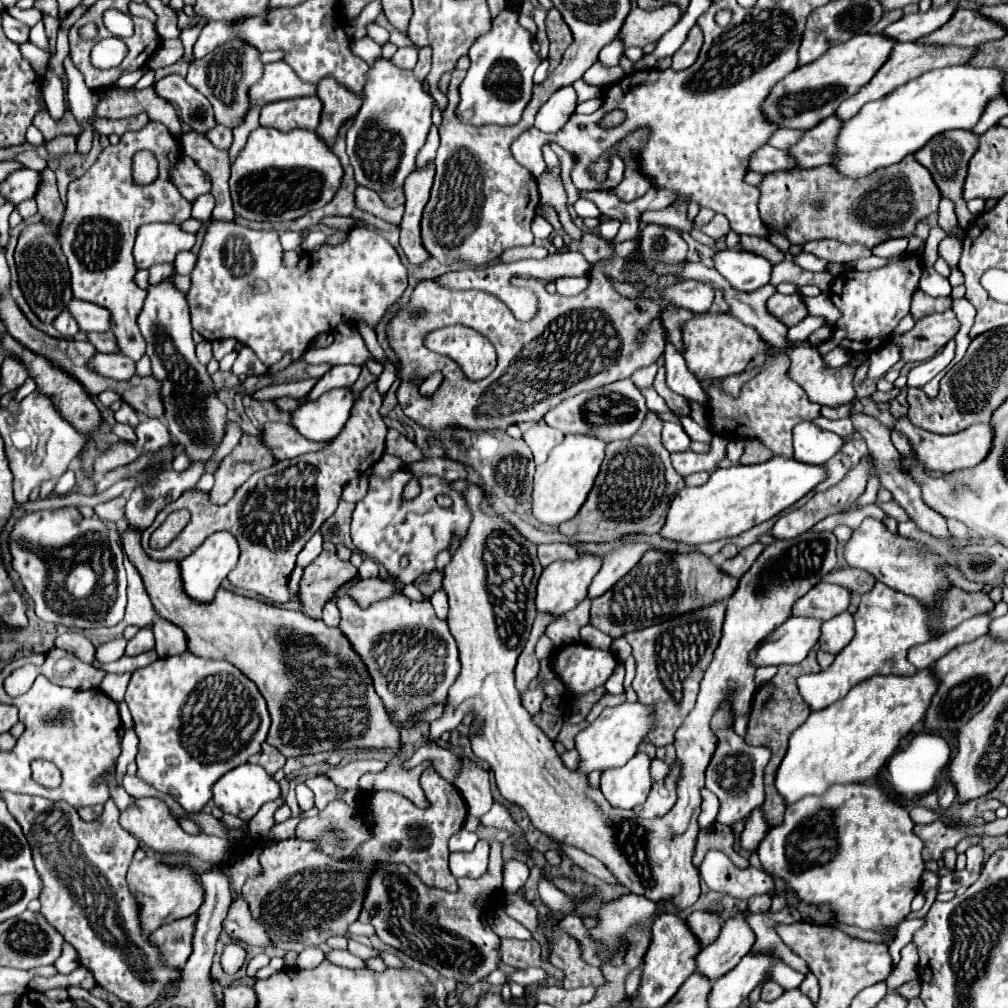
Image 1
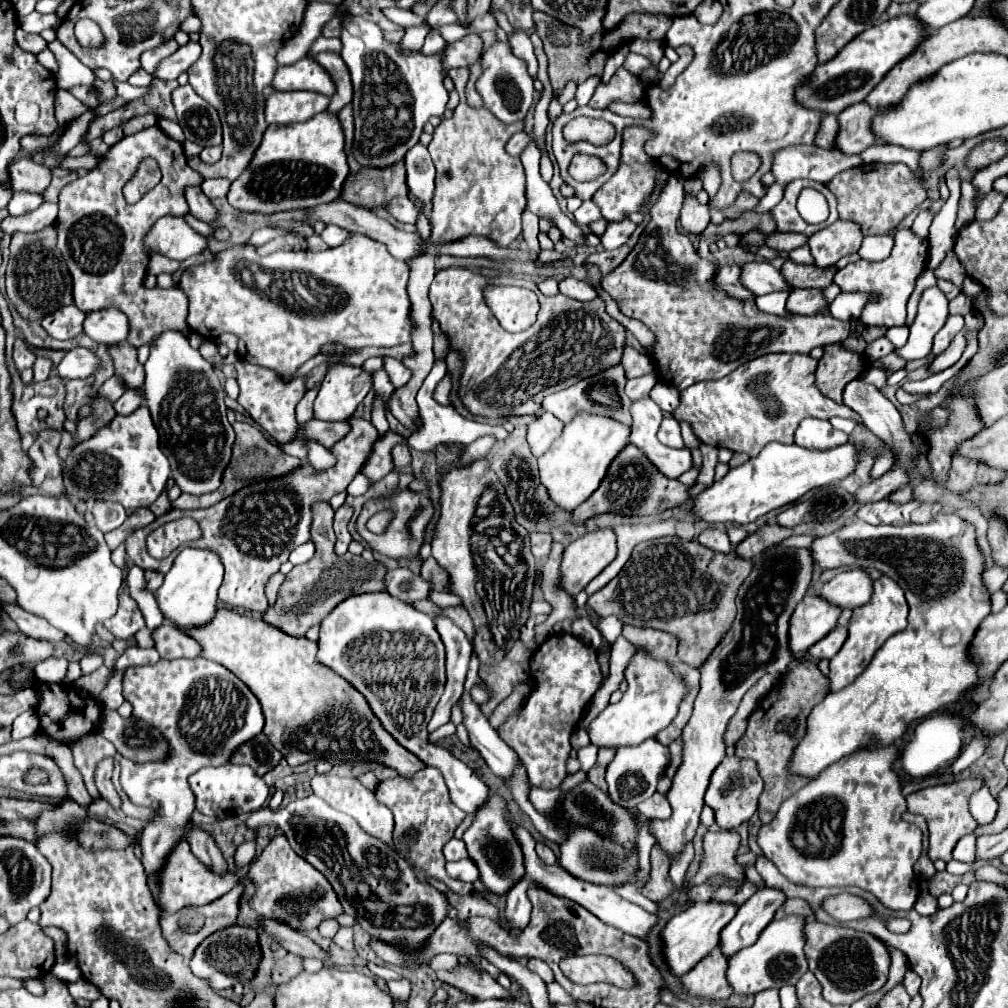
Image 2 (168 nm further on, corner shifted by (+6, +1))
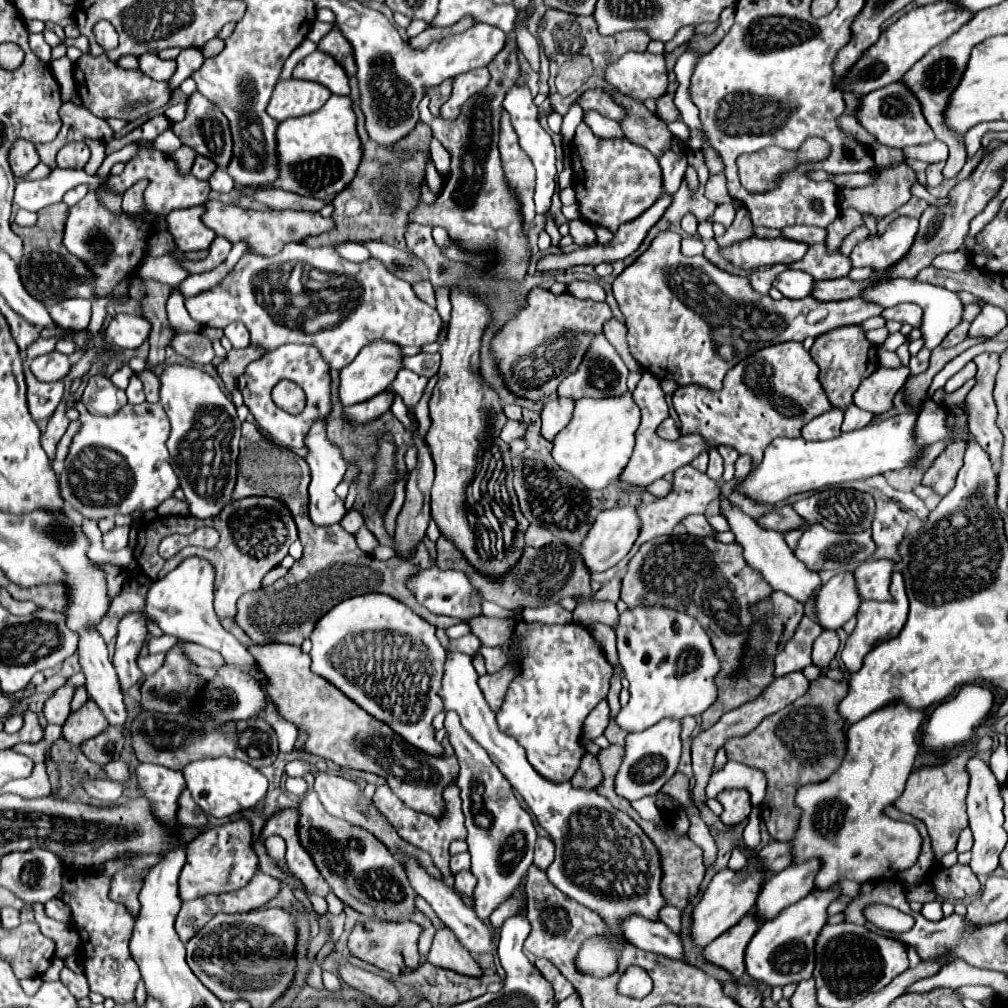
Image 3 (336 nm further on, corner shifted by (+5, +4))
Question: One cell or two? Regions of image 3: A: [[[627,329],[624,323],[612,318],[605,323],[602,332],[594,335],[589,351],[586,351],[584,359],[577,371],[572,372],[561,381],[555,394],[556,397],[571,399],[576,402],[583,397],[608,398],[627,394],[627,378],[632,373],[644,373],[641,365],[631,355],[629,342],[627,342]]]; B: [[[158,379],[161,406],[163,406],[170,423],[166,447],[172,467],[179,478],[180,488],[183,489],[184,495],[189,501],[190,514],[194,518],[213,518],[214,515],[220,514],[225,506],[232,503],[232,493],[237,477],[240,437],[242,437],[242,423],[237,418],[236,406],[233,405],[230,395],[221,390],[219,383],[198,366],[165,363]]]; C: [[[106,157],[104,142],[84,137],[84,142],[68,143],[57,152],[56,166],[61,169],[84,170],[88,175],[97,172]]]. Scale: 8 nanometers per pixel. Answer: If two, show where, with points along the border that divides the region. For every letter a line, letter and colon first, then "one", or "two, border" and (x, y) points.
A: two, border (602, 332), (616, 352), (629, 372)
B: one
C: two, border (84, 142), (89, 150), (89, 159), (84, 165), (84, 169)

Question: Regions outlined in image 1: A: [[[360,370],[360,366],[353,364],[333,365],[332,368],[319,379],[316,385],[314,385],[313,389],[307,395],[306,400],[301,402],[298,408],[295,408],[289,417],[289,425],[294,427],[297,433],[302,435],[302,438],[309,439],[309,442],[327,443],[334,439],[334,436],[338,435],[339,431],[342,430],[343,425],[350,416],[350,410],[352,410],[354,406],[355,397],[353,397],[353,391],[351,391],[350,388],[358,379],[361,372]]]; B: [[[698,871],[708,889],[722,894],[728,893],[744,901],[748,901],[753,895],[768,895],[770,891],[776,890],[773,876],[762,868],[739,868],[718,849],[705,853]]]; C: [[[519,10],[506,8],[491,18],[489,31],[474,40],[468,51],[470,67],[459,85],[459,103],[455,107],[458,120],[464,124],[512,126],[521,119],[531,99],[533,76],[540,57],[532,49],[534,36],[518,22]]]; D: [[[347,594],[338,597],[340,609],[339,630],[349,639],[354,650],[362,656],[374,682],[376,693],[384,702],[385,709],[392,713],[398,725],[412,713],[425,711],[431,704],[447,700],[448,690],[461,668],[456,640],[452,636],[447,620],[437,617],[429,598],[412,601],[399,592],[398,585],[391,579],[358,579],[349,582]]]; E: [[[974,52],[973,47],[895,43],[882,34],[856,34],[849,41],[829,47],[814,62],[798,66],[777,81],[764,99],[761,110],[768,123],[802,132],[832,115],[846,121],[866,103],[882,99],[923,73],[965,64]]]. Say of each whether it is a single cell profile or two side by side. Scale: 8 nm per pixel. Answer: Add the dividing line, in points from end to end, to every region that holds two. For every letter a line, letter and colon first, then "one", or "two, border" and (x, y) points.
A: two, border (349, 388), (332, 388), (314, 399), (306, 399)
B: one
C: one
D: two, border (398, 589), (364, 607), (361, 607), (347, 597)
E: two, border (895, 43), (877, 71), (857, 91), (845, 98), (835, 108), (835, 114)

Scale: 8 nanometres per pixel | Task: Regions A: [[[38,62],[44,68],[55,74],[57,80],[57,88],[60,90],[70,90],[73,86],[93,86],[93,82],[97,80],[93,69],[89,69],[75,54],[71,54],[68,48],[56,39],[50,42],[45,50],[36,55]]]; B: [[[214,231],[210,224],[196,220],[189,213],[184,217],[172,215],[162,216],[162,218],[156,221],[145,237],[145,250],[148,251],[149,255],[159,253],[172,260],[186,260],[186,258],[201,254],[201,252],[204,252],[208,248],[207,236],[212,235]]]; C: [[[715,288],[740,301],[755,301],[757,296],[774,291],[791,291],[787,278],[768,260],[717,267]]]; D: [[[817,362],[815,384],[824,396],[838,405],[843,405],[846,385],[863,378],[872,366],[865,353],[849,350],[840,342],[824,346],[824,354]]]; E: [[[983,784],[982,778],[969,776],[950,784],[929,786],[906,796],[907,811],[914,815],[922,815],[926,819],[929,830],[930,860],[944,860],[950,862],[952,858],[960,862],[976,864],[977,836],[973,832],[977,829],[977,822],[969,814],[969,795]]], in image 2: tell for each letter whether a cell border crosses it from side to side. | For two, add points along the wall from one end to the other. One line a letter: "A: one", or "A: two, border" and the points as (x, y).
A: two, border (46, 47), (57, 61), (58, 69), (55, 74)
B: two, border (184, 217), (199, 233), (206, 236)
C: two, border (741, 266), (741, 283), (756, 296)
D: one
E: two, border (972, 833), (966, 833), (955, 844), (952, 851), (953, 857)

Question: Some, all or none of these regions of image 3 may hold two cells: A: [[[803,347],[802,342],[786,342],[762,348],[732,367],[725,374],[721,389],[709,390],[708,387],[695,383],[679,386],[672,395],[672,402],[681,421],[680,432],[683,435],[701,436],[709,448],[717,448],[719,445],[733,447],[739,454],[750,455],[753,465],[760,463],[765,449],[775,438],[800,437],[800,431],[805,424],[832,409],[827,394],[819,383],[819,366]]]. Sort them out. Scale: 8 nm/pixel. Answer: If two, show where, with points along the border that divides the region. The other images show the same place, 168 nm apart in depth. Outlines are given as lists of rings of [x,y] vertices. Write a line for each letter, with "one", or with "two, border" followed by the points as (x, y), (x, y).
A: one

